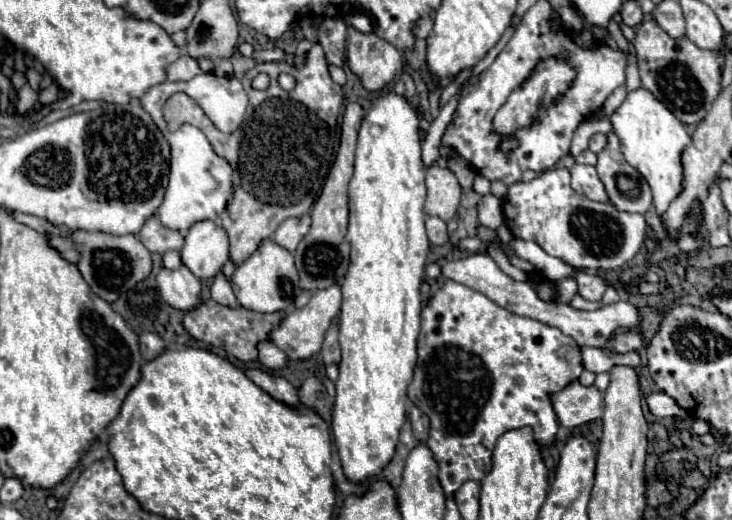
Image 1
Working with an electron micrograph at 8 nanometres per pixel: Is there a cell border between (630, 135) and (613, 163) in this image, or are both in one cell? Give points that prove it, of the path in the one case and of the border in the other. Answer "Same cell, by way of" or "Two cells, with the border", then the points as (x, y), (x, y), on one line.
Two cells, with the border (613, 132), (619, 138), (621, 153), (623, 153), (625, 161), (628, 161), (629, 165), (637, 169), (647, 180), (652, 191), (652, 206)

